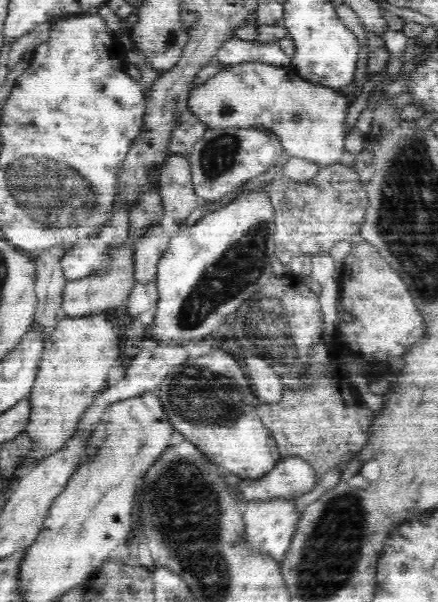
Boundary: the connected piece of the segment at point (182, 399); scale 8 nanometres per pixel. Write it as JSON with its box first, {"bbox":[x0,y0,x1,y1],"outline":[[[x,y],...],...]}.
{"bbox":[158,350,281,480],"outline":[[[215,350],[211,354],[205,354],[198,358],[187,358],[183,364],[174,366],[163,382],[158,386],[159,398],[163,408],[171,422],[171,426],[193,444],[215,444],[215,446],[203,446],[203,454],[211,454],[215,462],[223,462],[223,467],[228,473],[236,474],[238,478],[255,480],[265,476],[281,461],[279,448],[272,438],[270,431],[263,425],[261,415],[255,414],[257,398],[251,394],[251,388],[247,384],[244,366],[237,362],[231,354]]]}

